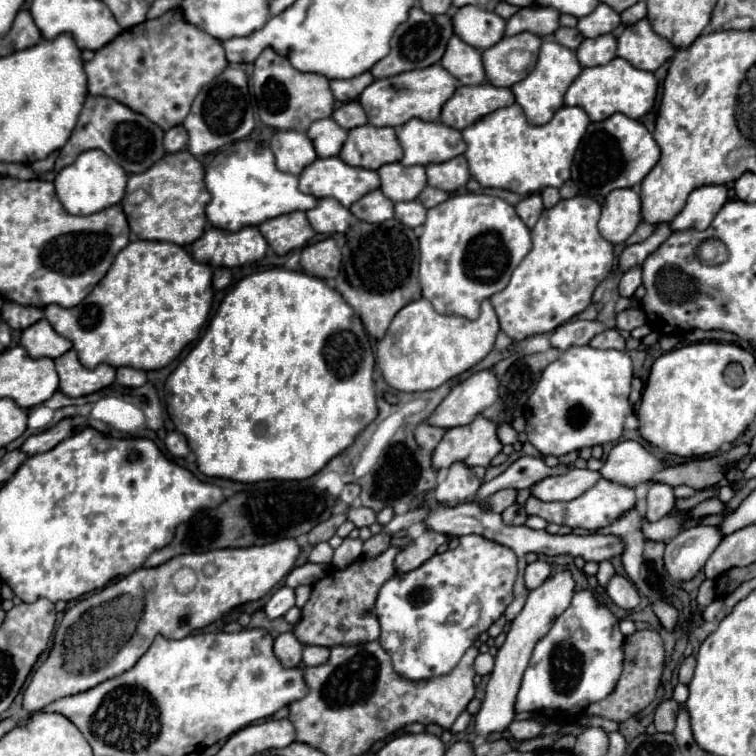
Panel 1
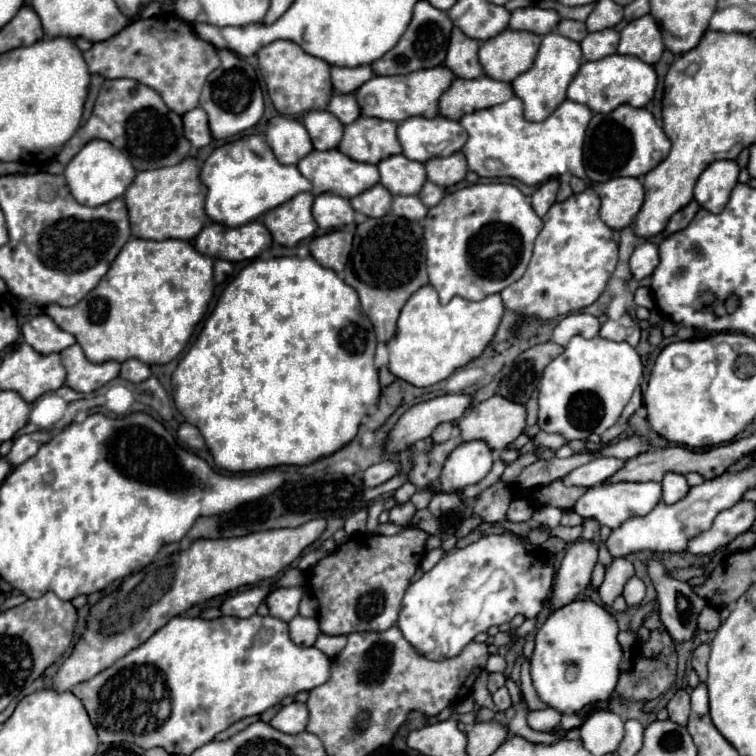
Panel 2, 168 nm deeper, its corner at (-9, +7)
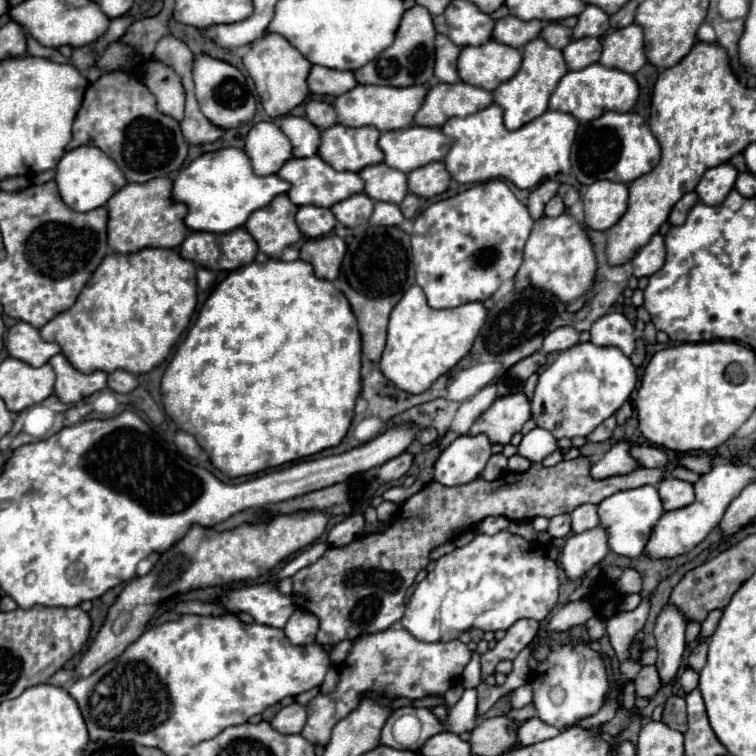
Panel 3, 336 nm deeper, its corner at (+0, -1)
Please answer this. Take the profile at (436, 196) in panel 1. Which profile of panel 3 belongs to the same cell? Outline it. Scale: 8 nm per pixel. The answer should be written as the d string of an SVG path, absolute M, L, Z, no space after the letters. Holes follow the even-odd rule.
M407 194L405 200L399 204L399 208L403 210L405 218L415 218L419 208L421 208L421 198L417 194Z

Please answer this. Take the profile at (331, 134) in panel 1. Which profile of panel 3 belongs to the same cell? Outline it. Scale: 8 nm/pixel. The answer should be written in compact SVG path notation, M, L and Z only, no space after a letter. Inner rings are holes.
M285 116L281 120L281 130L291 140L295 158L309 158L311 154L317 154L321 132L317 126L311 126L311 122L307 122L307 118Z

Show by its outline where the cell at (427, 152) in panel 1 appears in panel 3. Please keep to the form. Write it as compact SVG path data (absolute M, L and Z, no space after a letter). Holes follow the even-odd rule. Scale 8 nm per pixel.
M411 126L381 134L379 148L385 154L387 166L407 174L429 162L443 160L451 148L451 138L441 128Z

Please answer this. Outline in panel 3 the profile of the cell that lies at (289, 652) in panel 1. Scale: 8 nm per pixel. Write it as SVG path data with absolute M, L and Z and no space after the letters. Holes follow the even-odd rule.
M295 610L293 616L289 618L289 622L283 628L289 642L295 644L295 646L307 646L307 644L315 642L317 630L319 630L319 622L307 610Z

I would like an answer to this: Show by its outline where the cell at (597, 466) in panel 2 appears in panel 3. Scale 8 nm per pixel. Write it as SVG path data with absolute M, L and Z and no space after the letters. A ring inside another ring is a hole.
M619 442L615 444L599 462L591 466L591 478L593 480L605 480L611 476L619 474L629 474L631 470L637 468L637 462L629 456L629 442Z

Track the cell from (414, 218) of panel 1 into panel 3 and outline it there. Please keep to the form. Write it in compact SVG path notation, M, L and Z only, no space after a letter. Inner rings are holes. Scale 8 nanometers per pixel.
M375 202L373 216L369 218L369 224L373 226L399 226L403 222L403 214L397 204L391 202Z

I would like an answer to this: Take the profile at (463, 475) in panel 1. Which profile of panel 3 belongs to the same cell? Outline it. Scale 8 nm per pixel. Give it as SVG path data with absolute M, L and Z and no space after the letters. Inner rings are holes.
M485 434L459 436L449 448L443 450L435 462L433 482L443 486L461 486L481 476L491 458L491 444Z

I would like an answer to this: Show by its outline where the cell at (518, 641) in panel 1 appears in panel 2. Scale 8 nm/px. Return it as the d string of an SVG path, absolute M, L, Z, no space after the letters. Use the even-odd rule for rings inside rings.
M576 540L568 546L560 570L556 572L554 590L550 596L550 604L554 610L572 602L590 584L596 562L598 544L594 540Z

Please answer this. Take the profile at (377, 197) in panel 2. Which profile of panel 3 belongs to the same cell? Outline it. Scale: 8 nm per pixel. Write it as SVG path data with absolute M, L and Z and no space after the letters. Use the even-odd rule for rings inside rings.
M353 194L351 198L343 200L343 202L337 202L331 212L335 214L335 218L343 224L343 226L349 226L355 224L359 218L363 220L369 220L371 218L371 210L375 208L375 202L371 202L371 198L367 198L367 194Z

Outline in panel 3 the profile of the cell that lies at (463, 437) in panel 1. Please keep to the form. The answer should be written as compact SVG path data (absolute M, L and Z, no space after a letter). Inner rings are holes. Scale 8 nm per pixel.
M509 394L497 398L471 426L469 436L487 434L491 444L509 444L513 434L521 432L523 424L531 418L525 394Z

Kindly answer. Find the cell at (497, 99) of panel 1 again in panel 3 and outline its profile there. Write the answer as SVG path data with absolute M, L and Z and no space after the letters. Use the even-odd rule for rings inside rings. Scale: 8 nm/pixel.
M457 82L457 84L435 84L433 88L429 88L427 98L425 98L421 110L415 114L415 124L441 128L449 118L455 118L455 116L461 116L463 118L463 116L475 114L475 110L483 110L483 108L487 108L491 104L493 104L493 98L491 98L491 92L489 90L471 86L471 84L465 84L465 82Z

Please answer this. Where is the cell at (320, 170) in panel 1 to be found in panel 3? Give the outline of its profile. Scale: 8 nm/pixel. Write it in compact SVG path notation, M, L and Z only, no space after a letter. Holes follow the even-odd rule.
M319 156L291 158L289 162L285 162L285 166L277 174L291 184L291 190L287 192L287 196L297 206L313 204L313 206L327 206L327 208L331 208L335 202L347 200L353 194L363 192L363 178L359 178L357 172L337 172L327 162L323 162Z

